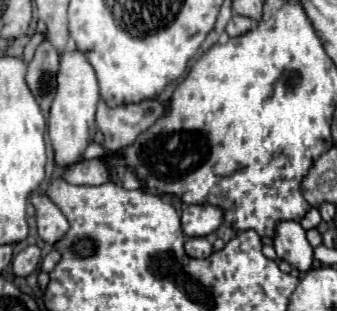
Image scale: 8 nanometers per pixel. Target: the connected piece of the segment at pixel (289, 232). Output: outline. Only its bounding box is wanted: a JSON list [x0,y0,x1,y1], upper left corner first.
[274,220,312,272]

